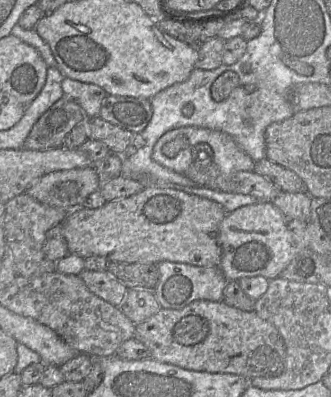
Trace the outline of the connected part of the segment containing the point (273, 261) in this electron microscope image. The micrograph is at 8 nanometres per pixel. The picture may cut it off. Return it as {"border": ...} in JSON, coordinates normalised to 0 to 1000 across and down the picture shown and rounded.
{"border":[[[822,509],[752,514],[683,539],[662,572],[662,610],[671,627],[662,675],[689,708],[767,695],[822,705],[843,698],[873,662],[931,622],[927,559],[858,544]]]}

